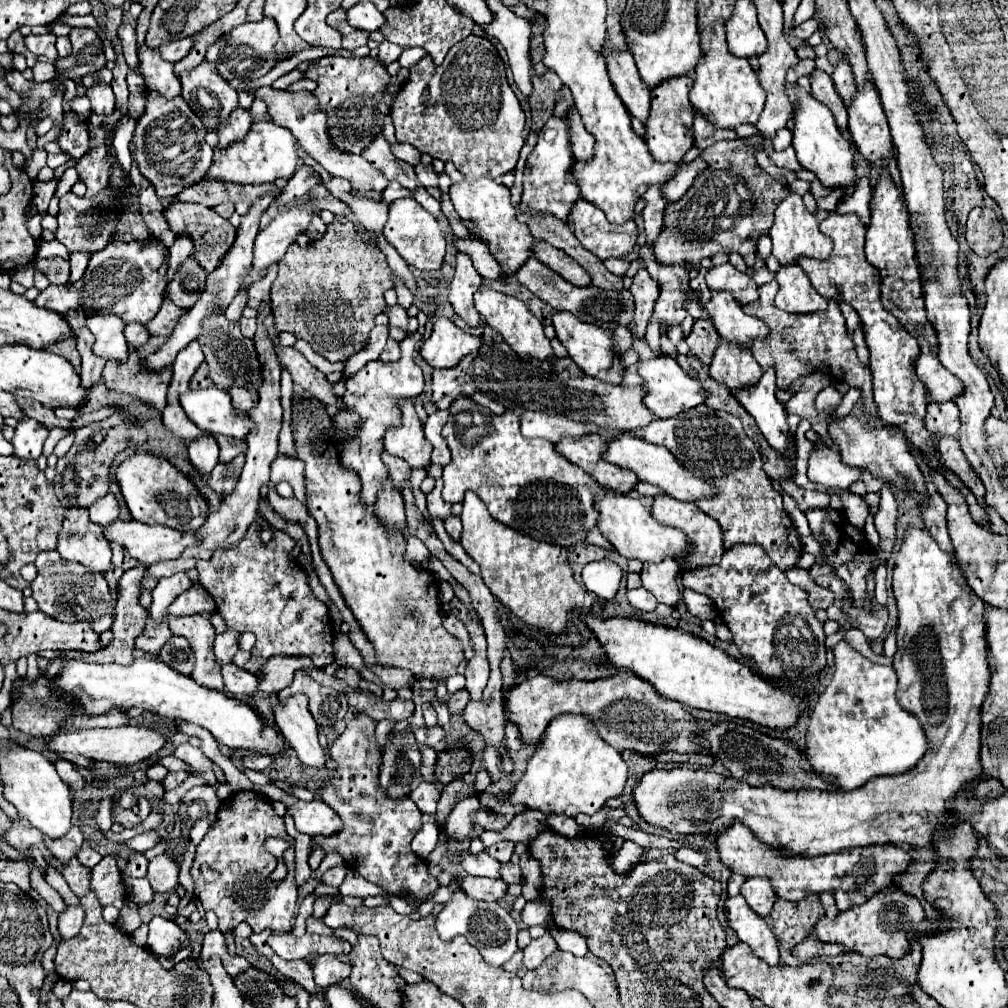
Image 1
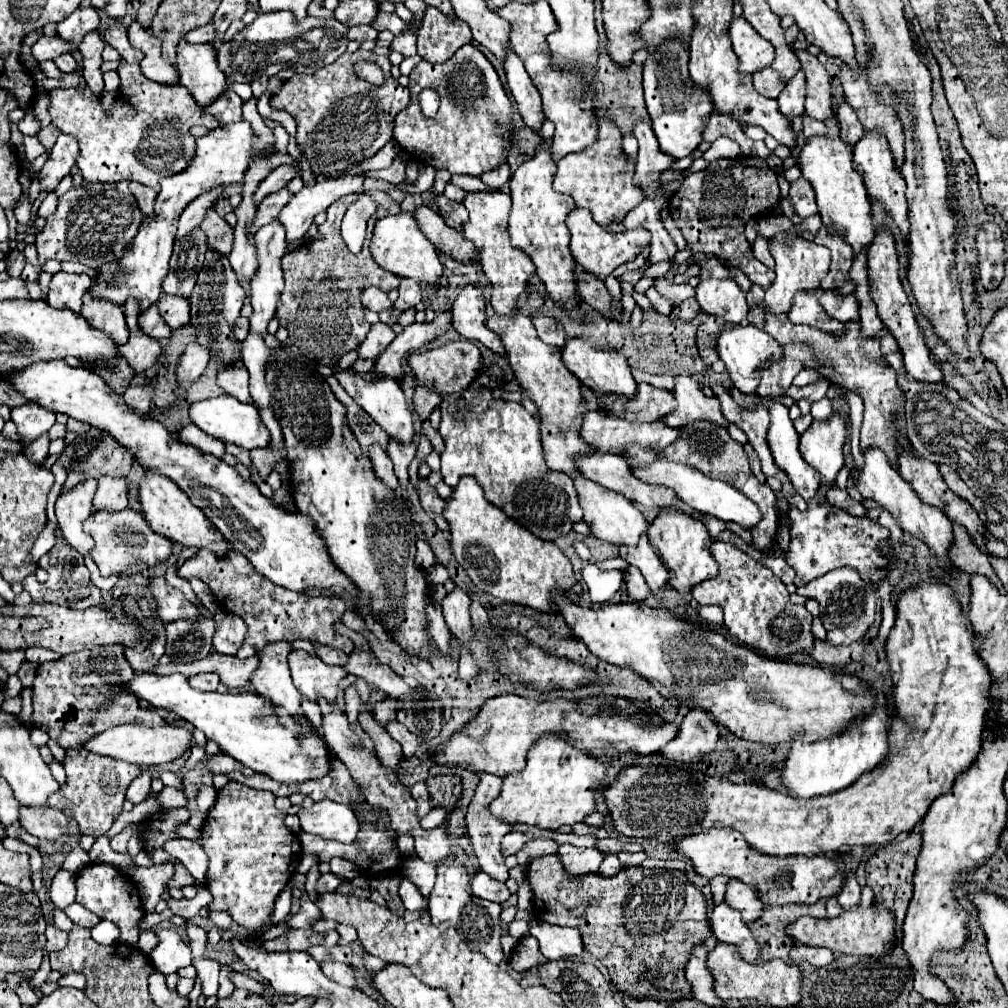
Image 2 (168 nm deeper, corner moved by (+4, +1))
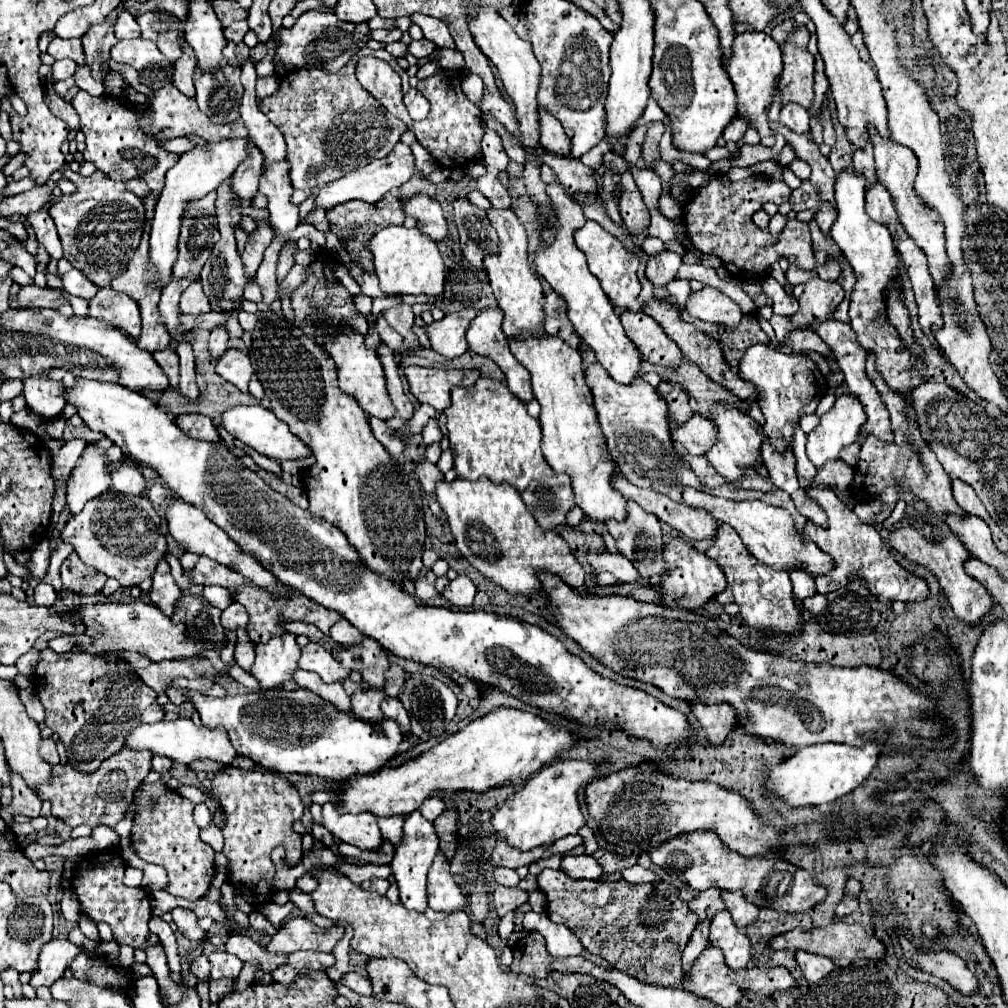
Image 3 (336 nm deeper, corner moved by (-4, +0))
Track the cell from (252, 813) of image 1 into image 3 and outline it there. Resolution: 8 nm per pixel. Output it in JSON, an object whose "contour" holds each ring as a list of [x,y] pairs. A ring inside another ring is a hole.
{"contour":[[[227,766],[223,772],[219,770],[211,780],[211,794],[219,798],[221,808],[225,812],[223,854],[231,860],[229,882],[253,906],[271,902],[275,890],[271,884],[271,878],[275,874],[275,864],[271,862],[273,848],[283,846],[287,850],[287,864],[291,866],[297,864],[303,856],[301,836],[291,828],[293,822],[299,820],[303,814],[303,804],[297,790],[281,774],[273,774],[267,770],[247,772],[241,768]]]}

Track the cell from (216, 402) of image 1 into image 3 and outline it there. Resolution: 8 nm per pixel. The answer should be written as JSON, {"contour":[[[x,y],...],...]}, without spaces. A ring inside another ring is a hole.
{"contour":[[[257,404],[257,406],[235,406],[235,408],[229,408],[223,414],[221,424],[237,440],[241,440],[243,444],[247,444],[249,448],[257,450],[259,454],[263,454],[267,458],[273,458],[273,460],[281,460],[283,462],[283,460],[299,460],[299,458],[311,456],[311,450],[307,448],[307,444],[303,440],[299,440],[287,428],[287,424],[283,424],[271,410],[263,408],[261,404]]]}

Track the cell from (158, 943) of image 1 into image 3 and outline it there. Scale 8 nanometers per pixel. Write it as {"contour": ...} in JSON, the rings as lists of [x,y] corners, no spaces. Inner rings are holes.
{"contour":[[[199,956],[197,960],[193,960],[193,962],[191,962],[191,972],[197,976],[197,980],[205,980],[205,982],[209,982],[211,962],[207,960],[207,956]]]}

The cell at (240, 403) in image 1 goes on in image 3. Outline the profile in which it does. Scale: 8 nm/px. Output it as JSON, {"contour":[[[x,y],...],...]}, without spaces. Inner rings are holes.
{"contour":[[[229,348],[219,360],[217,360],[217,374],[235,384],[241,392],[247,392],[247,384],[251,376],[255,374],[249,362],[249,356],[241,350]]]}

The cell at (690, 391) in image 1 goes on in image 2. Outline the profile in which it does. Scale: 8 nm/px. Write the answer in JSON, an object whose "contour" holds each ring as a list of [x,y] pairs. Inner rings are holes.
{"contour":[[[679,377],[671,393],[677,401],[677,407],[663,417],[663,423],[667,423],[669,427],[685,427],[687,423],[699,419],[709,419],[727,427],[727,419],[721,413],[719,399],[715,395],[705,395],[691,377]]]}

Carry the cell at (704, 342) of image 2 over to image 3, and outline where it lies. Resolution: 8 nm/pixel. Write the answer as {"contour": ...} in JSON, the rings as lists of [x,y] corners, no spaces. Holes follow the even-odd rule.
{"contour":[[[745,314],[735,329],[722,331],[719,329],[720,342],[719,346],[723,348],[725,360],[727,364],[731,364],[731,368],[739,366],[739,360],[743,358],[743,352],[753,346],[753,344],[769,344],[769,336],[759,330],[759,322],[753,314]]]}

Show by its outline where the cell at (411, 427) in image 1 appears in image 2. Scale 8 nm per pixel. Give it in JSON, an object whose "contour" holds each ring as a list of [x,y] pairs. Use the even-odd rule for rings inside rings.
{"contour":[[[351,369],[339,371],[339,373],[335,373],[335,377],[341,383],[341,387],[355,399],[355,403],[361,405],[361,409],[365,409],[373,417],[373,421],[379,423],[381,429],[391,439],[395,439],[401,445],[411,445],[413,443],[413,437],[415,437],[413,415],[411,415],[411,411],[407,407],[407,401],[405,401],[405,395],[403,395],[399,383],[395,383],[391,379],[381,379],[381,381],[371,383],[369,381],[371,373],[351,373]]]}

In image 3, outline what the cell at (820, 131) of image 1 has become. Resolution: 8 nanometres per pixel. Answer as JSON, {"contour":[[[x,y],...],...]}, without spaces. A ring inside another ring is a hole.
{"contour":[[[853,170],[837,174],[835,202],[837,202],[837,220],[831,228],[831,238],[841,248],[843,256],[849,260],[849,264],[857,276],[857,284],[851,292],[851,308],[849,308],[851,326],[857,332],[859,344],[867,352],[875,354],[877,372],[883,374],[883,380],[887,382],[887,386],[891,386],[897,394],[901,394],[905,398],[909,416],[913,416],[909,392],[913,388],[921,386],[923,382],[927,382],[927,378],[915,370],[913,356],[911,356],[909,348],[903,344],[895,326],[891,326],[887,320],[887,298],[885,298],[887,290],[903,290],[901,280],[899,280],[901,278],[901,274],[899,274],[901,260],[899,260],[897,250],[893,246],[893,238],[887,228],[873,222],[865,212],[865,180],[863,180],[863,176],[855,174]]]}

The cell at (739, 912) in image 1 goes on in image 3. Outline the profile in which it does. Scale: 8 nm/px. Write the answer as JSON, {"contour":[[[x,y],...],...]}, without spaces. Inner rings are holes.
{"contour":[[[721,910],[711,920],[709,942],[719,948],[725,956],[725,964],[731,970],[741,970],[751,960],[751,942],[747,936],[733,924],[731,914]]]}

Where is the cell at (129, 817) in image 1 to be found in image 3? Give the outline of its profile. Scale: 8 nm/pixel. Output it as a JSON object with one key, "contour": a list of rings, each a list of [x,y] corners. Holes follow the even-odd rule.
{"contour":[[[123,748],[121,752],[105,760],[103,768],[99,768],[99,772],[93,772],[91,776],[75,772],[71,764],[57,764],[51,770],[51,780],[37,786],[37,796],[39,800],[49,800],[51,816],[63,820],[71,828],[77,828],[81,824],[91,828],[103,824],[111,828],[125,816],[131,804],[131,796],[135,794],[135,788],[151,772],[151,756],[153,754],[147,750]]]}

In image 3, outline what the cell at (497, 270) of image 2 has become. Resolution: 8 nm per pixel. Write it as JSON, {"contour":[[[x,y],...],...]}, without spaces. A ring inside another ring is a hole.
{"contour":[[[491,208],[487,212],[491,226],[497,230],[501,240],[501,252],[497,256],[487,256],[485,268],[487,276],[493,288],[493,294],[497,298],[499,308],[503,310],[503,334],[507,338],[519,338],[519,336],[545,336],[545,312],[543,312],[543,284],[541,278],[531,270],[529,254],[527,254],[527,234],[519,218],[513,210],[497,210]]]}

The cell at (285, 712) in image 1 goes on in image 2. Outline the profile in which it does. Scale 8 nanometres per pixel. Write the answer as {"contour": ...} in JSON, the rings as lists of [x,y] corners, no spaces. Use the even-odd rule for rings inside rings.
{"contour":[[[269,643],[259,653],[259,667],[251,675],[251,683],[259,695],[267,697],[275,709],[289,711],[291,719],[297,721],[303,729],[309,727],[309,721],[301,707],[301,693],[291,681],[287,655],[291,651],[289,643]]]}

